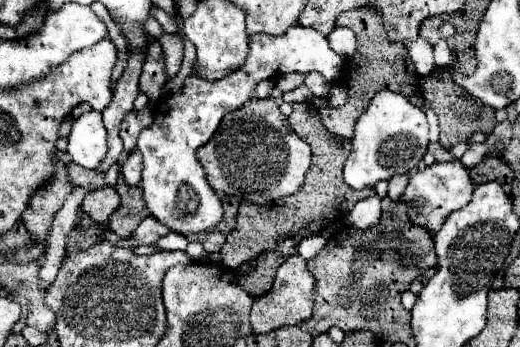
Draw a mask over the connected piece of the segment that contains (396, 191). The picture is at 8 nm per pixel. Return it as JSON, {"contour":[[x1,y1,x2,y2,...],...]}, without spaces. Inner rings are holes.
{"contour":[[395,175,389,180,389,194,393,200,401,200,401,194,405,191,408,184,408,175]]}

